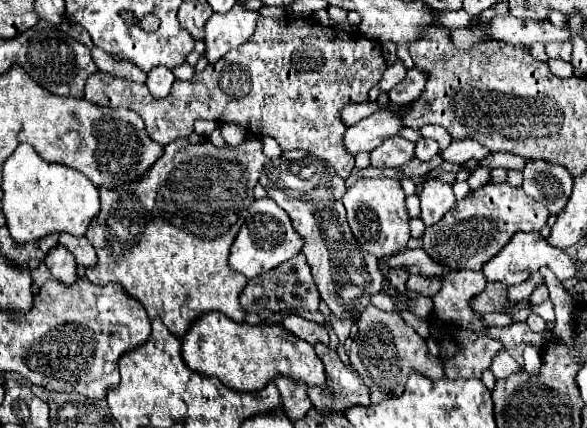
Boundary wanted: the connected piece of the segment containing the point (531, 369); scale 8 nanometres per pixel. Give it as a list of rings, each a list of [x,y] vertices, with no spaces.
[[[527,344],[525,352],[523,352],[523,358],[525,358],[525,366],[523,366],[523,368],[525,368],[529,374],[539,374],[539,370],[541,370],[541,356],[539,356],[539,348],[537,348],[537,346]]]

